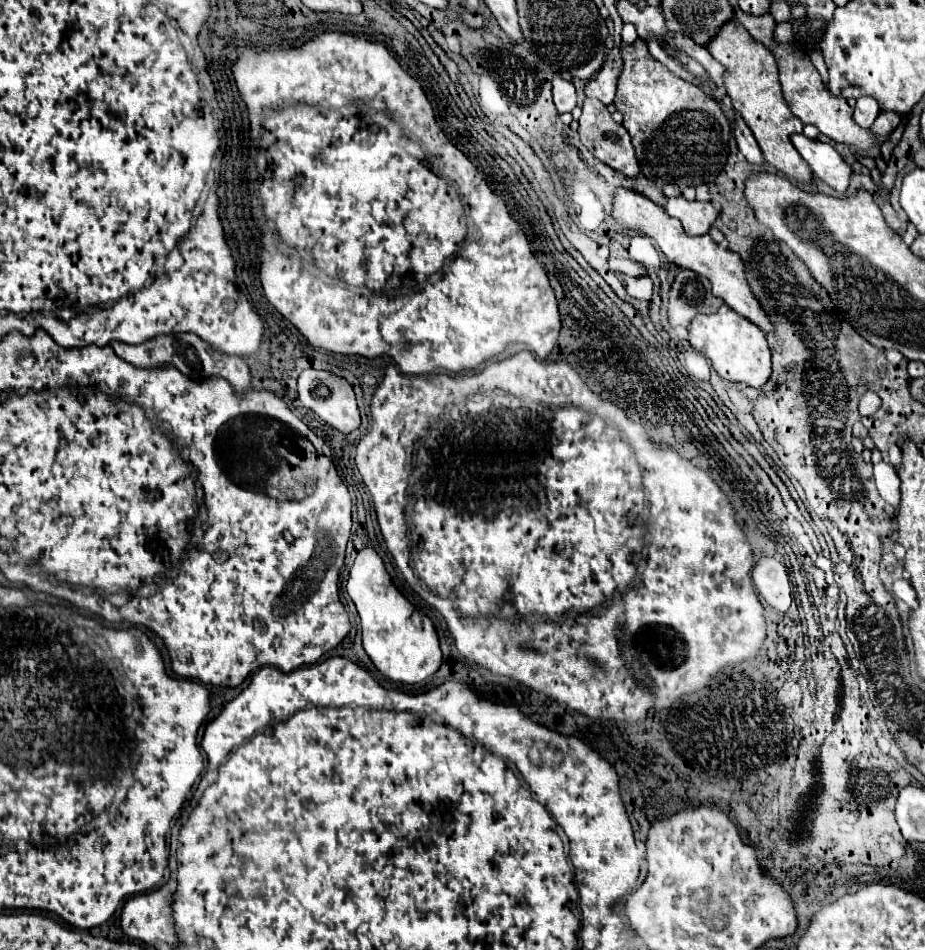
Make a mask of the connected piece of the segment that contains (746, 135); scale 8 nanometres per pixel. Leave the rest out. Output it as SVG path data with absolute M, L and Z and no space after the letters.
M736 113L734 115L734 137L736 137L736 143L738 143L738 149L740 153L750 161L750 163L762 163L762 151L752 135L752 131L748 129L748 125L744 123L744 119Z

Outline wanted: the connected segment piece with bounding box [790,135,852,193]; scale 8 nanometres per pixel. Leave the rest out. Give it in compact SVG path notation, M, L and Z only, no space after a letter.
M790 135L790 141L818 179L822 179L840 193L846 191L852 169L832 145L808 139L804 135Z

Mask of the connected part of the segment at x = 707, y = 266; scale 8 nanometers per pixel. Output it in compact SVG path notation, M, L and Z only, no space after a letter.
M618 187L614 191L614 205L612 205L612 219L616 221L616 225L620 225L624 231L634 231L638 235L650 237L666 255L666 259L678 267L686 267L696 271L698 275L706 277L712 283L712 295L724 299L724 303L728 307L732 307L734 311L738 311L740 315L744 315L746 319L750 319L754 325L758 325L762 331L772 331L772 325L768 323L768 317L764 315L764 311L760 309L760 305L756 303L756 297L752 295L746 279L744 279L744 269L742 269L742 259L738 253L732 253L728 249L718 247L708 235L700 235L700 237L690 237L684 233L684 229L680 227L678 219L672 219L668 215L664 215L662 207L658 207L656 203L652 203L646 195L626 189L626 187Z

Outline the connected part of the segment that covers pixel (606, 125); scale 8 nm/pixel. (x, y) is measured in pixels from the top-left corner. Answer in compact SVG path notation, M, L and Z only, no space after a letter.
M584 99L578 135L580 135L580 141L584 143L584 147L594 157L598 157L602 163L606 163L608 167L612 167L614 171L620 171L624 175L630 175L630 177L638 175L640 169L638 169L638 161L636 161L636 155L634 155L634 147L630 143L628 131L610 117L606 105L602 105L598 99Z

